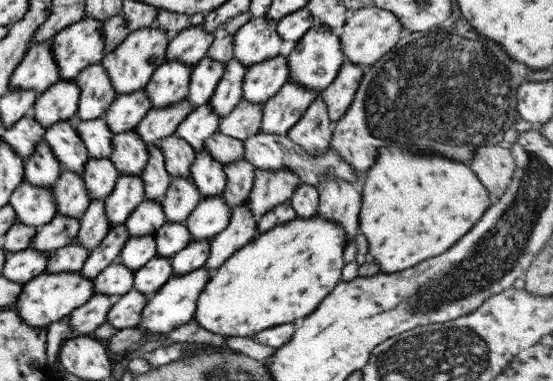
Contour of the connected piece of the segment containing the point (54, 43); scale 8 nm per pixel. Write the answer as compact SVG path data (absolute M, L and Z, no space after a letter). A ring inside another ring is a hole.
M85 17L50 39L50 52L58 66L59 80L73 81L82 69L102 60L101 24Z

